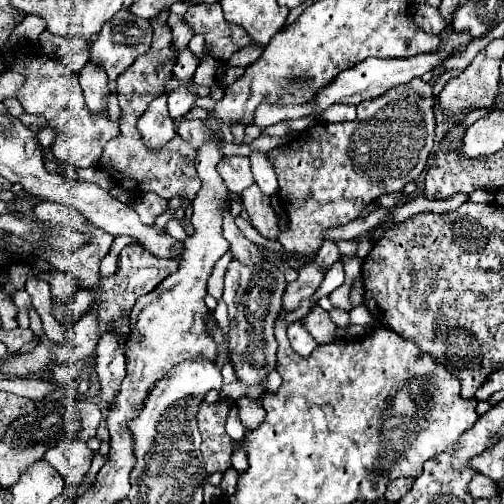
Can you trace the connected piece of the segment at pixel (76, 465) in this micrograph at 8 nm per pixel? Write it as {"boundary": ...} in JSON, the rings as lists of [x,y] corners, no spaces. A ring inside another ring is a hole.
{"boundary":[[[63,440],[51,450],[47,450],[45,460],[63,476],[65,484],[81,486],[83,478],[91,466],[93,452],[85,442],[79,440]]]}

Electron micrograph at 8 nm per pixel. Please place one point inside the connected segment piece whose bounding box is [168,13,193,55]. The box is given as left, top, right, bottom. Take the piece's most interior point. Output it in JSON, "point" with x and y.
{"point":[181,32]}

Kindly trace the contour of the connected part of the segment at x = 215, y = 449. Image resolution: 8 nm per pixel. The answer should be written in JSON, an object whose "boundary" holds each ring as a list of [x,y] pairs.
{"boundary":[[[219,400],[219,402],[201,402],[197,412],[197,424],[203,436],[203,460],[207,474],[225,472],[231,466],[231,452],[233,440],[225,432],[225,422],[229,416],[233,402]]]}

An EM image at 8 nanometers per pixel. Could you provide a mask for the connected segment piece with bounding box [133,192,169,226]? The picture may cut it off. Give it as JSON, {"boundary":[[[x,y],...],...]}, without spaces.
{"boundary":[[[151,192],[143,194],[141,198],[137,198],[133,202],[133,208],[137,210],[137,214],[145,226],[151,226],[155,222],[155,218],[167,210],[167,206],[169,204],[163,198],[157,198],[157,194],[151,194]]]}

